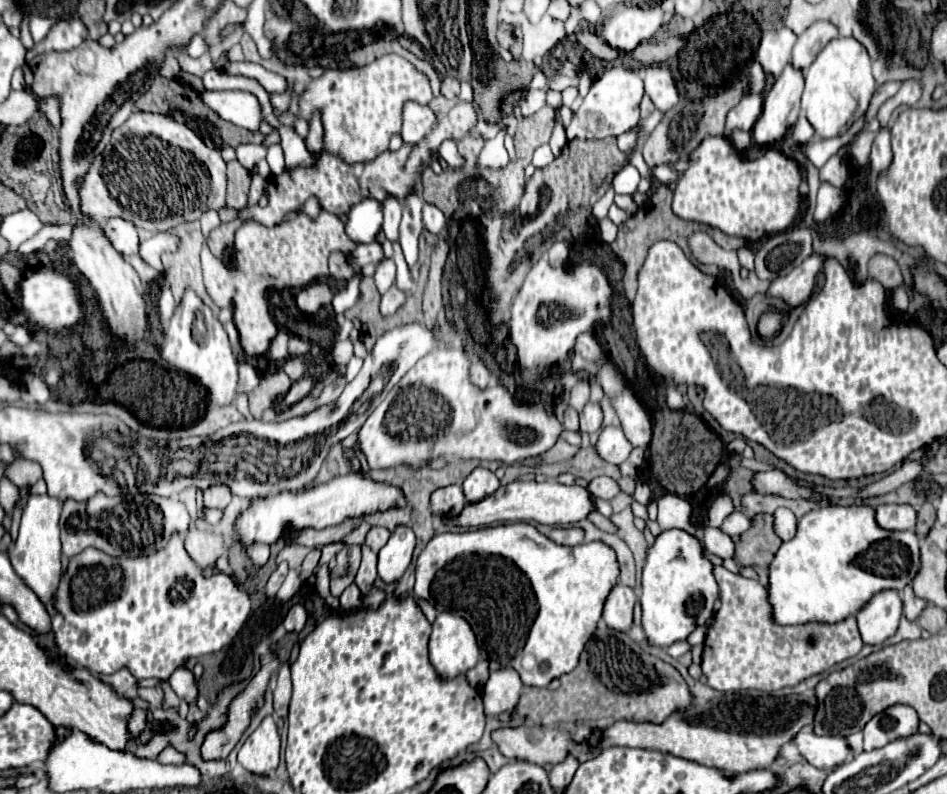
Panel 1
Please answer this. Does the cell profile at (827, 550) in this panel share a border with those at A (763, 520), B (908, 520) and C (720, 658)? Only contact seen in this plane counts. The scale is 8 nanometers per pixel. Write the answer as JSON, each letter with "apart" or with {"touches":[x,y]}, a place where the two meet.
{"A":{"touches":[775,554]},"B":{"touches":[888,529]},"C":{"touches":[800,624]}}

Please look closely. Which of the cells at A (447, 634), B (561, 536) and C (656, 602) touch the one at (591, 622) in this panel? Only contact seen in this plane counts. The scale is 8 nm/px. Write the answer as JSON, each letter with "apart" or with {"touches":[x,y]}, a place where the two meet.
{"A":{"touches":[469,627]},"B":{"touches":[560,543]},"C":"apart"}

